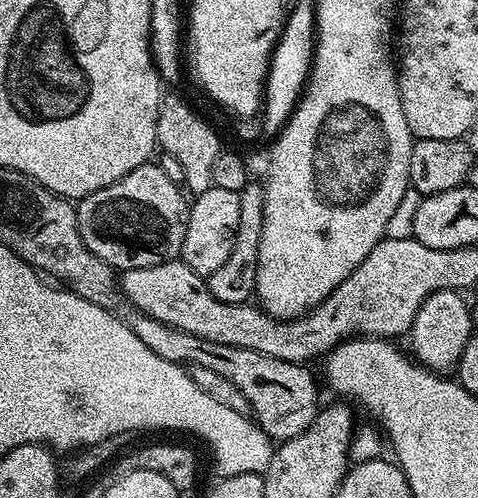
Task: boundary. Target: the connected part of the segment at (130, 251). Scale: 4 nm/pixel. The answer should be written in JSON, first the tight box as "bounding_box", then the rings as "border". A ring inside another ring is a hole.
{"bounding_box":[77,163,189,270],"border":[[[158,163],[143,164],[117,182],[83,197],[77,211],[85,246],[116,270],[157,266],[182,253],[189,200],[184,189],[171,181]]]}

